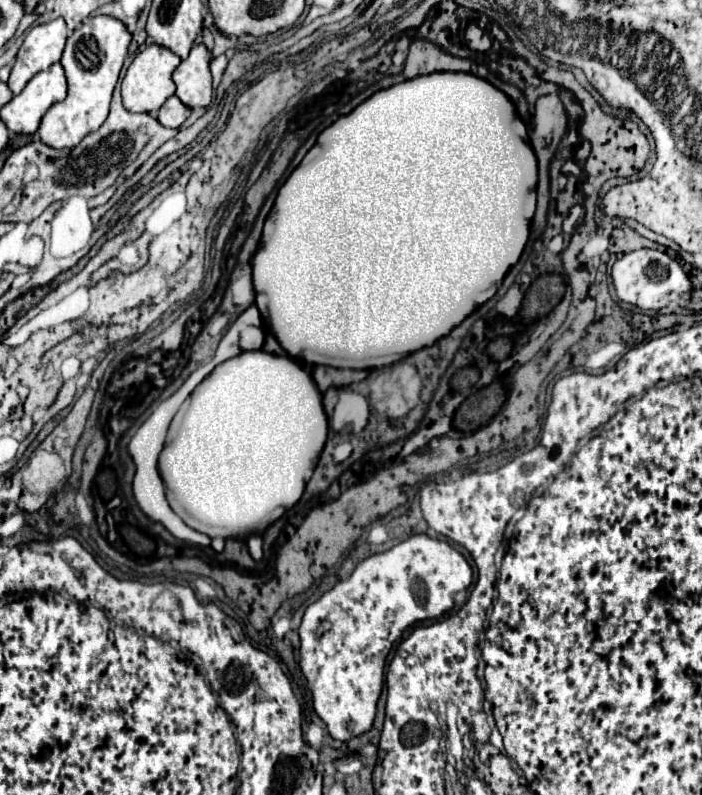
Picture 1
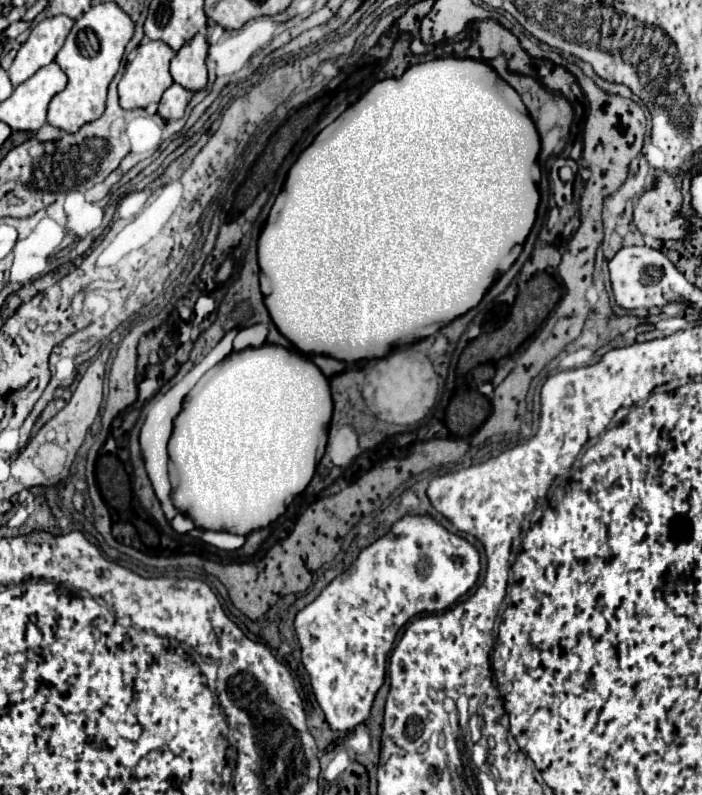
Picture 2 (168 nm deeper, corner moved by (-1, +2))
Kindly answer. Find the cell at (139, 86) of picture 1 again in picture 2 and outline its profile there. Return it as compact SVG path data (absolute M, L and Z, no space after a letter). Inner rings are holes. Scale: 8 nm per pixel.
M144 41L138 49L134 59L126 65L126 71L118 83L118 95L122 109L136 109L148 107L150 103L158 103L162 93L174 83L168 71L168 65L176 53L164 41Z

